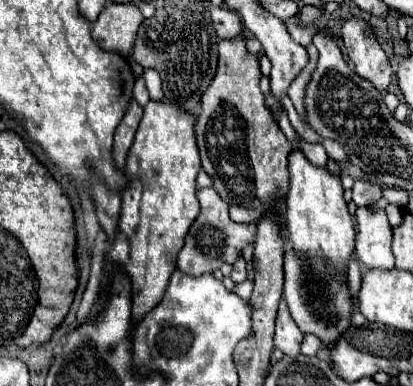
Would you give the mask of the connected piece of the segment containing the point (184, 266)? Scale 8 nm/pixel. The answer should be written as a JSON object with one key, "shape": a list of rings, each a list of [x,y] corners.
{"shape":[[[214,187],[200,189],[198,191],[200,201],[200,215],[192,223],[184,247],[178,253],[178,269],[186,275],[200,277],[204,273],[214,273],[224,263],[236,263],[242,257],[242,251],[254,243],[256,239],[256,225],[254,223],[234,223],[228,215],[228,205],[224,199],[220,199],[218,191]]]}

